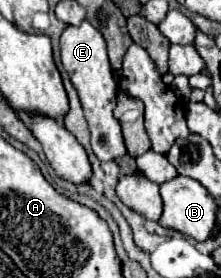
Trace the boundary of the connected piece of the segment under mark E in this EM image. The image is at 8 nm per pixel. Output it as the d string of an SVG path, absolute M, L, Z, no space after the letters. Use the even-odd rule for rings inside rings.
M82 21L80 25L68 25L60 37L60 53L62 53L62 65L70 75L72 85L78 91L78 97L82 101L84 117L90 127L90 143L92 151L100 161L112 161L126 153L120 123L114 119L112 111L116 107L116 79L106 55L106 41L98 29L94 29L88 21Z

